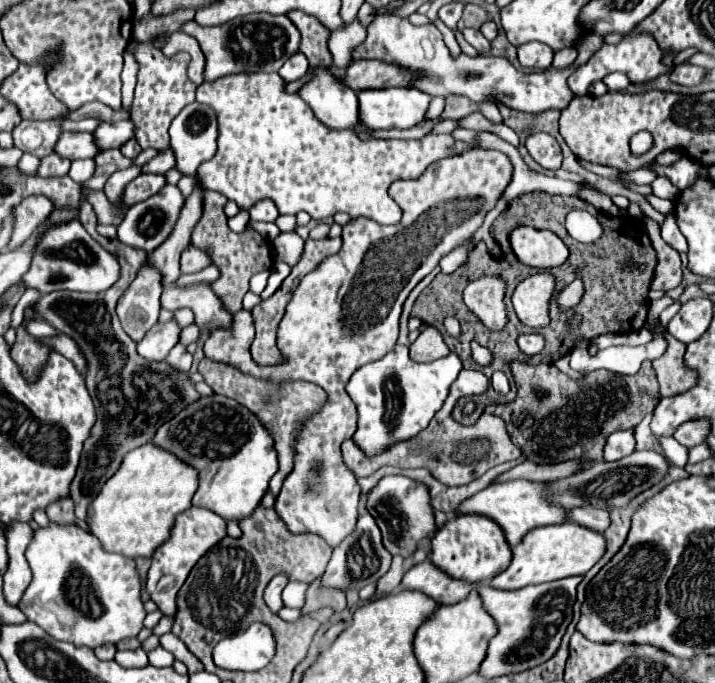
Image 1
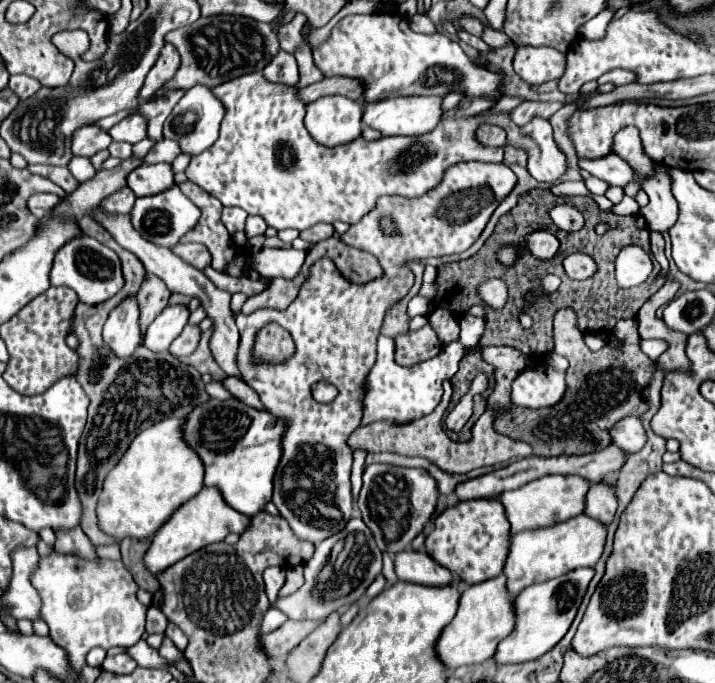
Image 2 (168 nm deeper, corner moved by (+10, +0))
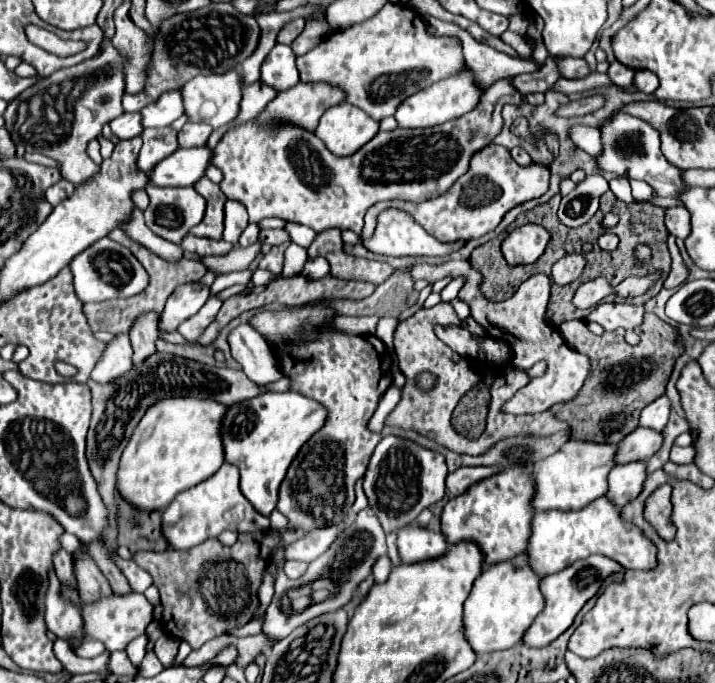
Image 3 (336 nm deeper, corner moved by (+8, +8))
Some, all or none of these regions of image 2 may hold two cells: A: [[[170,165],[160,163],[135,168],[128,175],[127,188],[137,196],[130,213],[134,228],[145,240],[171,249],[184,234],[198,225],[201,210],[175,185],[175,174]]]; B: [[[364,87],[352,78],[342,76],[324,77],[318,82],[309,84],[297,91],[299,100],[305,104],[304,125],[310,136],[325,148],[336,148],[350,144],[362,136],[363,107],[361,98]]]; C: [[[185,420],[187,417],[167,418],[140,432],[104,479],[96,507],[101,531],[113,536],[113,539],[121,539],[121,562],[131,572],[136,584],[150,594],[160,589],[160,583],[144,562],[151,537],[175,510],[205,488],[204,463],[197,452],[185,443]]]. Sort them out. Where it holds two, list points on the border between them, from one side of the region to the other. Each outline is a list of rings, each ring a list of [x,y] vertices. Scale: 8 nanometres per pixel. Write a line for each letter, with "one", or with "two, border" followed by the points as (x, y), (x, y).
A: two, border (174, 185), (153, 195), (137, 197)
B: two, border (360, 101), (337, 94), (320, 97), (305, 105)
C: two, border (121, 539), (127, 536), (135, 539), (150, 539)

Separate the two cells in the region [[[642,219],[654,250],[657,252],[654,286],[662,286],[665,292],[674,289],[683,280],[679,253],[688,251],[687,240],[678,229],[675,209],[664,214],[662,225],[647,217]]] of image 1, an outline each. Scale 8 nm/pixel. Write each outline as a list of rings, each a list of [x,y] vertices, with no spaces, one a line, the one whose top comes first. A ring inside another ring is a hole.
[[[675,209],[664,214],[664,220],[662,221],[662,225],[660,225],[660,235],[662,241],[667,244],[667,246],[670,246],[670,248],[676,250],[676,253],[684,253],[688,251],[687,240],[678,229]]]
[[[642,217],[642,219],[654,250],[657,252],[657,266],[655,277],[653,277],[654,286],[662,286],[662,290],[665,292],[674,289],[683,280],[681,257],[679,253],[676,253],[676,250],[662,241],[658,223],[647,217]]]

